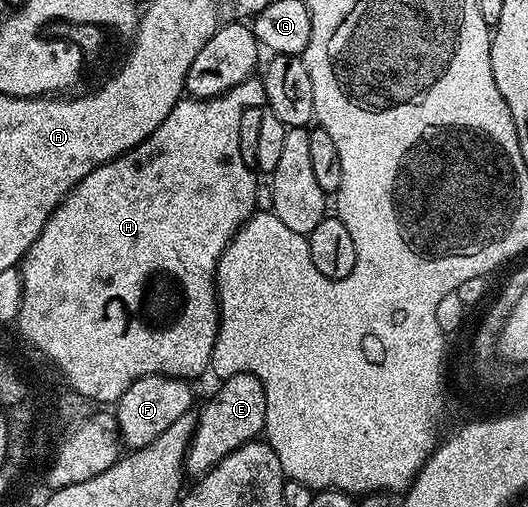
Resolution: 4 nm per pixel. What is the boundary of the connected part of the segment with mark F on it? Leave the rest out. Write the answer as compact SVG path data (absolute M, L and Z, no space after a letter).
M150 374L132 384L120 396L113 410L122 445L128 451L145 448L145 444L153 444L153 440L173 424L173 420L181 420L181 416L192 413L195 394L191 386L186 378L170 378L164 374Z

